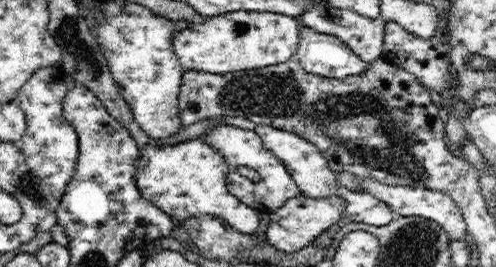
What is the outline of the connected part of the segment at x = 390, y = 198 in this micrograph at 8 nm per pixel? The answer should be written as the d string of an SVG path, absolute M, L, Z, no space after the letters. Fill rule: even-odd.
M358 178L361 189L387 203L395 216L420 216L426 219L433 219L449 234L451 241L467 241L469 236L467 225L460 208L452 200L452 196L442 191L434 191L428 188L388 185L380 183L374 178Z

